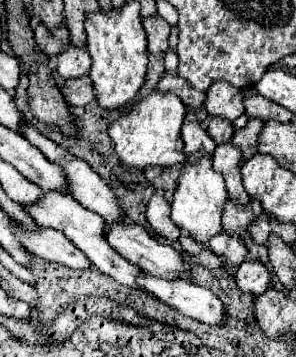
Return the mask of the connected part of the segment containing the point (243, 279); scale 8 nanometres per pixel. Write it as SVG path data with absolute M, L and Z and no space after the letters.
M246 259L236 273L236 283L238 283L240 291L248 291L252 295L258 295L268 289L270 273L258 259Z

